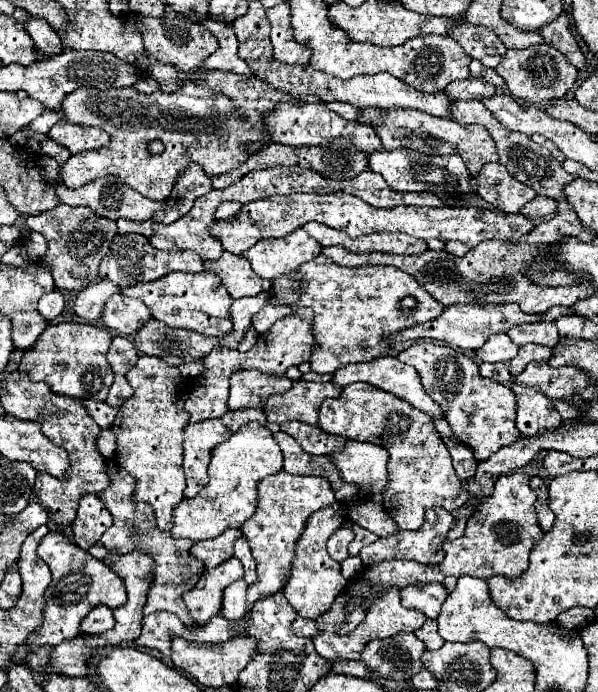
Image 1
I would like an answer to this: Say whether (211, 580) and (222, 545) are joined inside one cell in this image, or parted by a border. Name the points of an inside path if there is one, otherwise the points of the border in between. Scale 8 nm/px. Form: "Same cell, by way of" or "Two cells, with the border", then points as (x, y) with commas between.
Two cells, with the border (205, 571), (212, 571), (212, 569), (218, 567), (220, 563), (223, 563), (224, 561), (226, 561), (226, 559), (230, 559), (230, 557), (234, 556)

